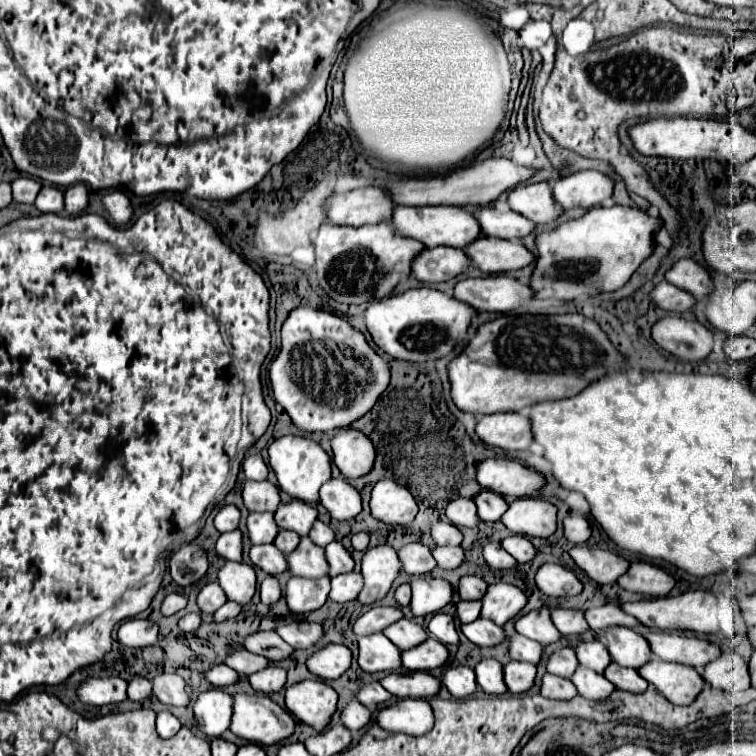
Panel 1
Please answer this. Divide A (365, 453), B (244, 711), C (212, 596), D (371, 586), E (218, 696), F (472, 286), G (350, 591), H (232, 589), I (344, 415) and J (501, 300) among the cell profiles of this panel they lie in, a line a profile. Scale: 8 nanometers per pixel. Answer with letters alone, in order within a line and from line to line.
A
B
C
D
E
F J
G
H
I

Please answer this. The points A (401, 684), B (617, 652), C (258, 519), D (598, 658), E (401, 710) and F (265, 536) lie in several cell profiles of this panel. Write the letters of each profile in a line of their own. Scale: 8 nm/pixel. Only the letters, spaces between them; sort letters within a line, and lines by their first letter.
A
B
C F
D
E

